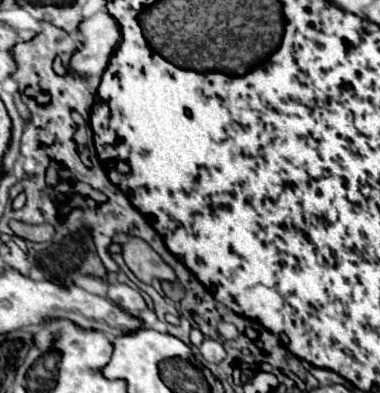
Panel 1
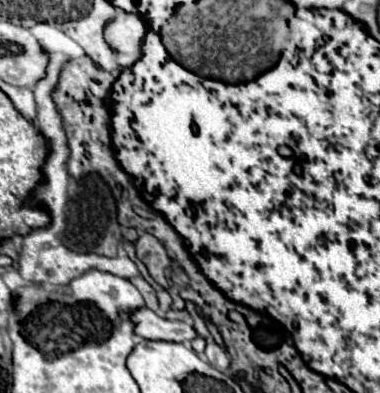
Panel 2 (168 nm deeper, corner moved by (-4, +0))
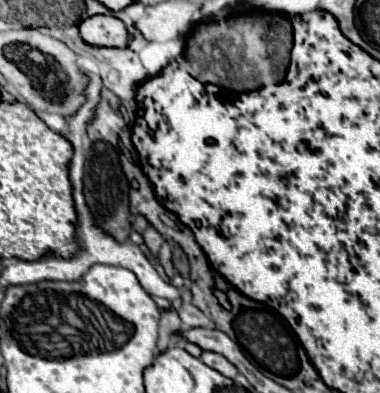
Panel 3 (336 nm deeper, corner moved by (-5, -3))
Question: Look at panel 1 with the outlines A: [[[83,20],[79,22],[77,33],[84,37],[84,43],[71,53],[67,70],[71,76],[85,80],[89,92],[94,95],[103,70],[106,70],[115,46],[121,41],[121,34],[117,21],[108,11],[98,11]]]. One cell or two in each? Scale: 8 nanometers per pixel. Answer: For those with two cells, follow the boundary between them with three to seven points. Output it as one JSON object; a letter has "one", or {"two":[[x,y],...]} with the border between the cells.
{"A":"one"}

